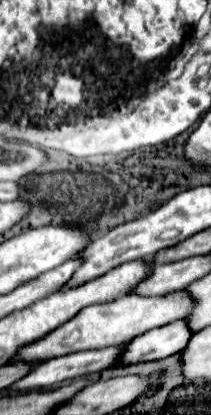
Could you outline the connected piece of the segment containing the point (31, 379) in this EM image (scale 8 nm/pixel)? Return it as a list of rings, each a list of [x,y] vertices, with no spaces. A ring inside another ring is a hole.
[[[128,343],[114,345],[114,347],[104,347],[104,349],[90,349],[90,351],[78,351],[78,353],[68,353],[62,357],[48,359],[40,363],[28,377],[24,377],[16,389],[46,389],[52,385],[58,385],[66,379],[78,379],[94,371],[102,371],[112,367],[126,349]]]

